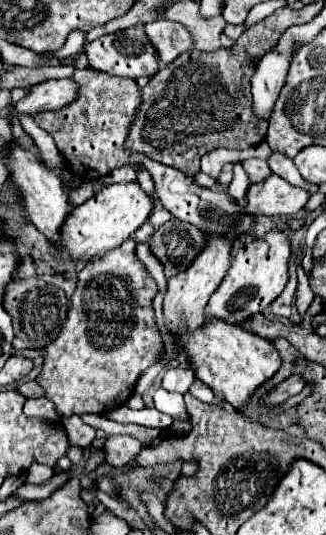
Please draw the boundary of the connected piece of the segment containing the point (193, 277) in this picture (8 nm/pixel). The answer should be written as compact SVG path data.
M204 234L204 236L206 236L206 248L202 248L198 258L194 258L194 264L190 264L190 268L186 268L186 272L180 272L178 276L168 278L168 292L164 296L164 318L166 318L168 330L174 336L178 332L178 324L182 320L188 322L190 328L196 328L204 322L206 300L210 300L212 292L218 288L226 270L230 268L232 242L226 236L218 236L218 234L216 236Z

